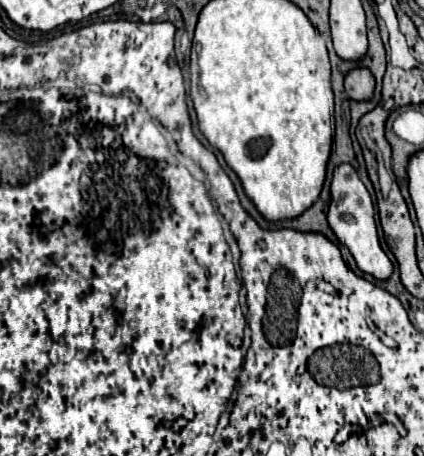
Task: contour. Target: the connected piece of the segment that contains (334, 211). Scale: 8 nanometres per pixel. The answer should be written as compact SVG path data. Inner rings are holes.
M349 163L339 165L333 171L333 181L331 181L331 205L329 205L329 213L327 213L329 227L337 235L339 243L345 245L351 251L359 271L363 271L367 275L373 275L375 279L387 281L391 277L391 273L393 273L393 263L391 263L391 259L385 255L385 251L379 245L379 237L377 237L377 227L375 227L375 217L373 215L375 215L375 211L373 211L371 195L365 189L363 181L359 179L357 171Z

